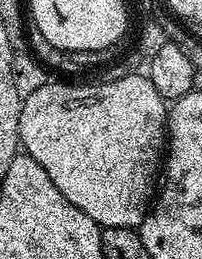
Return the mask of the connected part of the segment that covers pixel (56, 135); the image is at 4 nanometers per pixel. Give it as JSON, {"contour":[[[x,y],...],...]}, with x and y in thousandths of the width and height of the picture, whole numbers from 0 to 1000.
{"contour":[[[693,278],[629,290],[609,305],[569,305],[550,320],[446,320],[446,328],[228,320],[213,336],[193,336],[193,351],[153,351],[153,367],[134,367],[109,386],[109,436],[94,444],[94,529],[99,571],[153,614],[173,614],[173,629],[193,629],[193,645],[213,645],[213,660],[233,660],[233,676],[252,676],[252,707],[272,707],[272,722],[292,722],[312,768],[332,768],[332,784],[371,784],[371,799],[391,799],[391,815],[411,815],[411,830],[450,830],[450,846],[470,846],[470,861],[505,884],[564,884],[569,876],[678,884],[748,803],[748,780],[767,761],[767,718],[787,699],[787,641],[802,633],[807,579],[827,560],[827,394],[787,367],[787,351],[767,351],[733,293],[703,290]]]}

